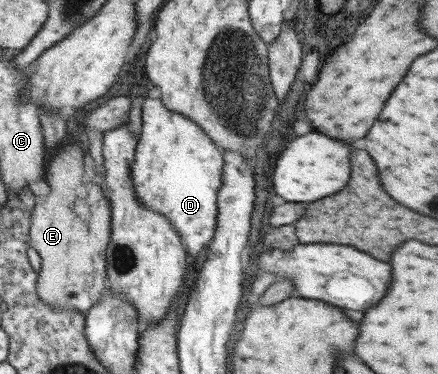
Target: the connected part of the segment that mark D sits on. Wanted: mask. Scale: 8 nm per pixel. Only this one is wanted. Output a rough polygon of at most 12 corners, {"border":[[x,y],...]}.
{"border":[[144,97],[134,197],[190,261],[217,227],[222,151]]}

